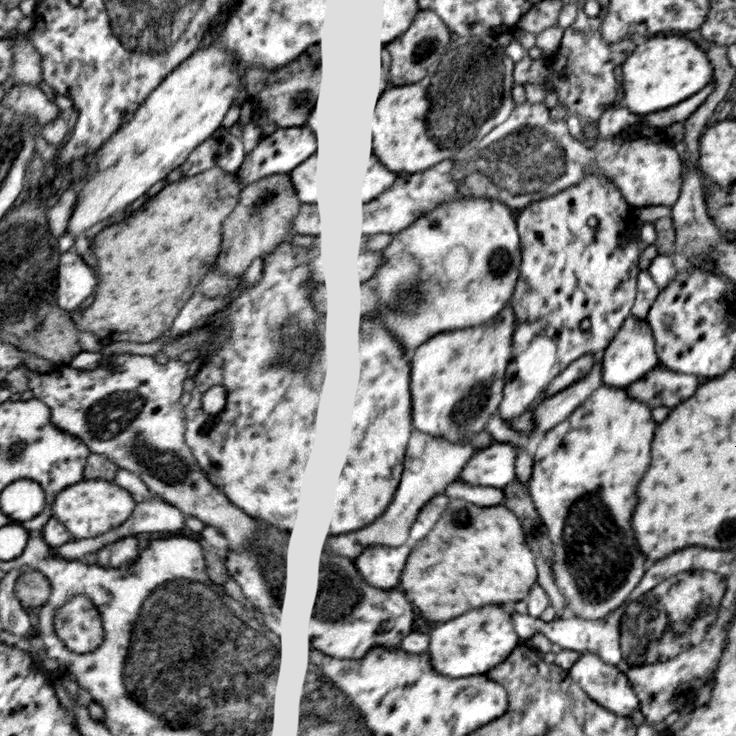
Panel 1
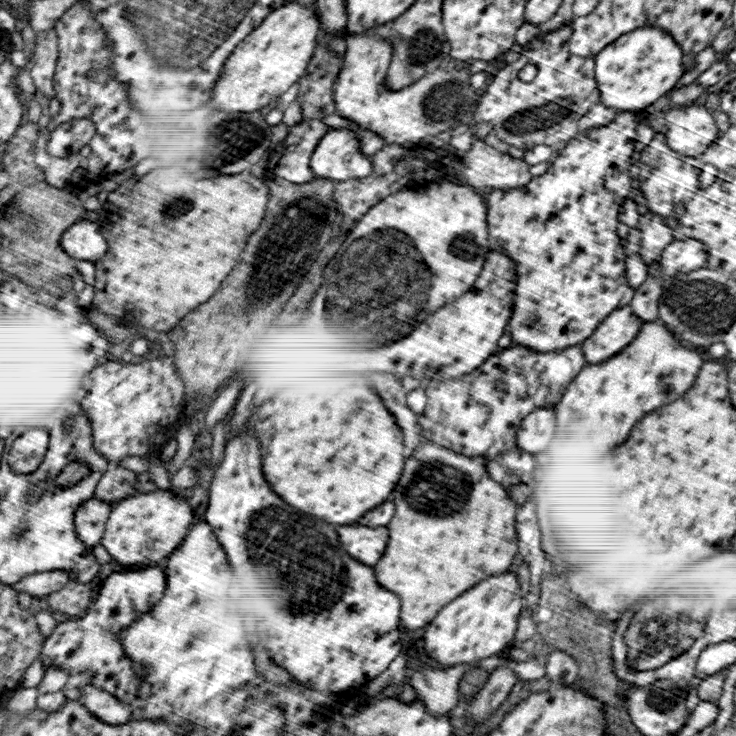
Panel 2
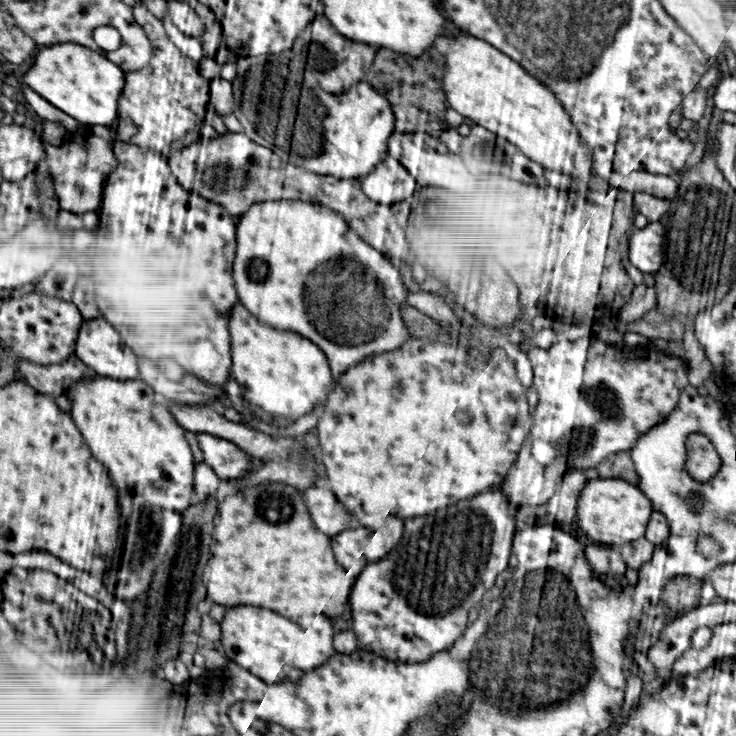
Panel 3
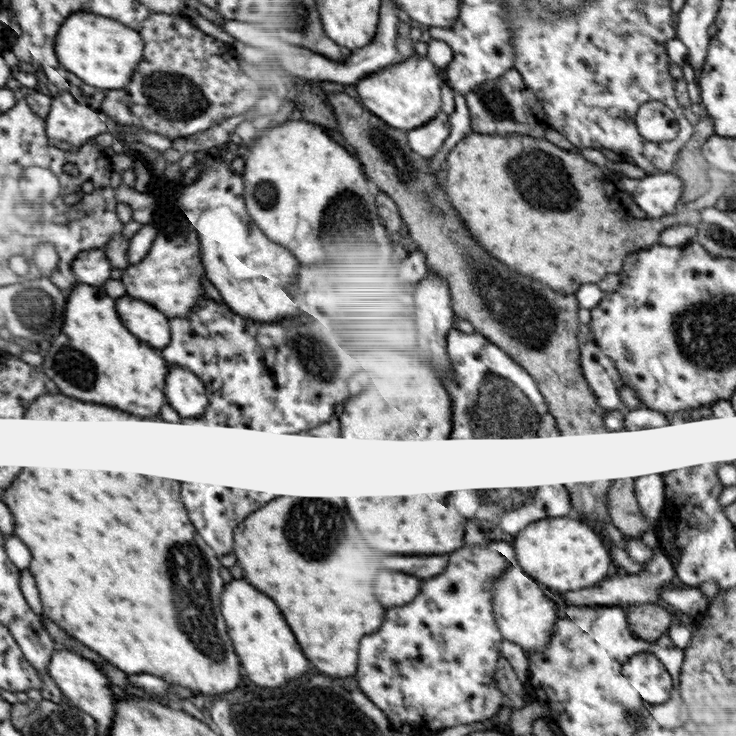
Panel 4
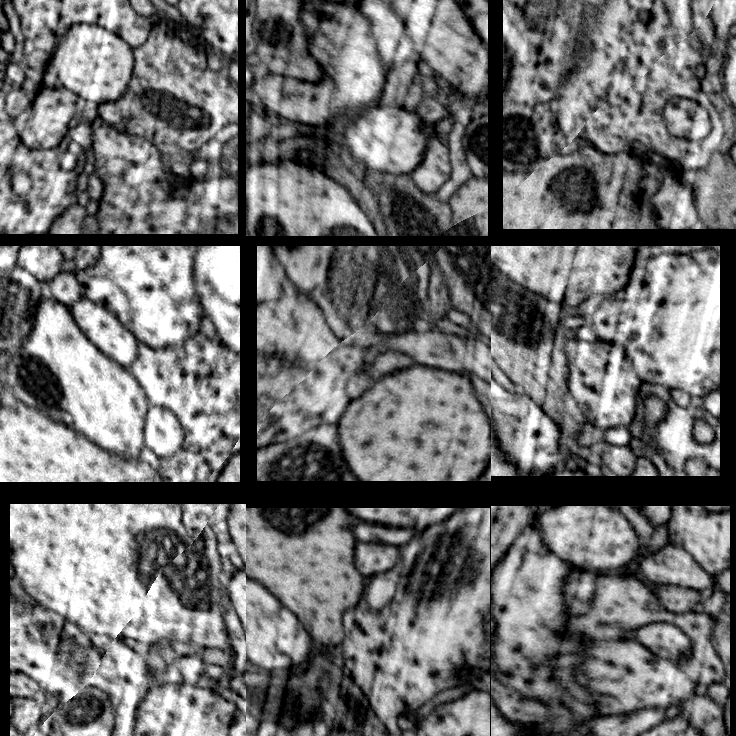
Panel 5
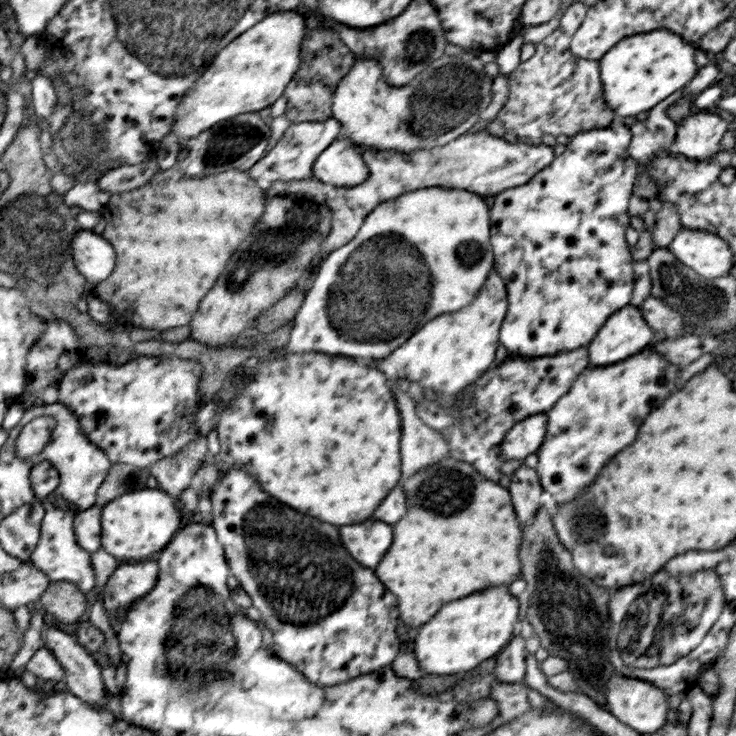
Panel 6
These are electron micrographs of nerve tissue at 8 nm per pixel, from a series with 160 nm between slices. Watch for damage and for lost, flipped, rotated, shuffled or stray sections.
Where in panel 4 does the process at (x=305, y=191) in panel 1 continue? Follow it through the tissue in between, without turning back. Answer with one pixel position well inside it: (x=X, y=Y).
(x=408, y=95)

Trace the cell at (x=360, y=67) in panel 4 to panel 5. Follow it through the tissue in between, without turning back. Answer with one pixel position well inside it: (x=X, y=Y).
(x=394, y=42)

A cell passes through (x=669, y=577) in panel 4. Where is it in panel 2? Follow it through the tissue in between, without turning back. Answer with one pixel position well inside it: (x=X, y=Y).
(x=39, y=585)

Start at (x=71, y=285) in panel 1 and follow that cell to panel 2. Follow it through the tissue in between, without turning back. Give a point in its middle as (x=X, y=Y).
(x=81, y=241)

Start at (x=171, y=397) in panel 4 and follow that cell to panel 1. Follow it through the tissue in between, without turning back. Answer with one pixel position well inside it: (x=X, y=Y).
(x=494, y=466)

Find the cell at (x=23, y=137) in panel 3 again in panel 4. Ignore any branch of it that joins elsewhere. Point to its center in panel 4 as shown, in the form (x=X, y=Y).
(x=76, y=119)

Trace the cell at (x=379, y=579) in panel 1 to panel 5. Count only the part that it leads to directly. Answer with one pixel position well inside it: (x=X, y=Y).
(x=371, y=558)

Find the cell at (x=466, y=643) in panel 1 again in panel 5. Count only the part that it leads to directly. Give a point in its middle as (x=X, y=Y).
(x=271, y=635)

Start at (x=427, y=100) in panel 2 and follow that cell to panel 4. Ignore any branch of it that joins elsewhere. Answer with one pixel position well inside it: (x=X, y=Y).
(x=350, y=2)

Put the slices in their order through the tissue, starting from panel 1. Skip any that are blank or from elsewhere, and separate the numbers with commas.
1, 3, 6, 2, 5, 4

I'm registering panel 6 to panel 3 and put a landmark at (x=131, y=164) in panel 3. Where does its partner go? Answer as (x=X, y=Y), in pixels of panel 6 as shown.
(x=597, y=154)

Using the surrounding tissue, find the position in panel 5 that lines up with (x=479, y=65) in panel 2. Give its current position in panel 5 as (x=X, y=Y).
(x=223, y=49)

